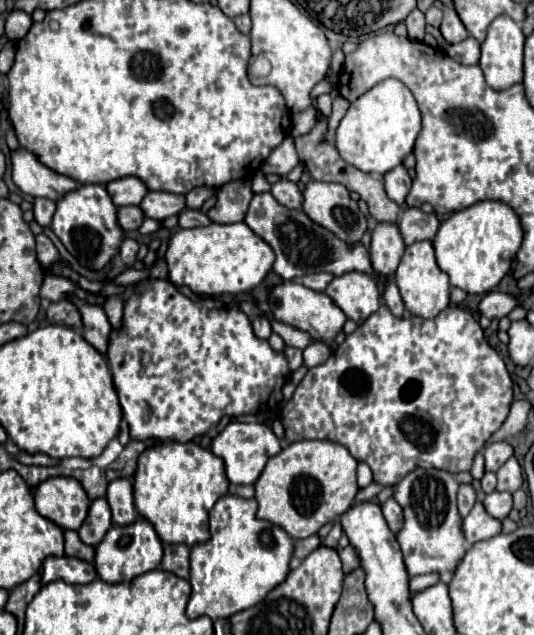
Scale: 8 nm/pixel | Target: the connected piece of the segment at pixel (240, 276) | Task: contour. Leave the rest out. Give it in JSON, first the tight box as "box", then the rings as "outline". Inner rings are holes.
{"box":[166,223,274,293],"outline":[[[210,223],[206,227],[180,229],[166,249],[168,281],[190,287],[194,293],[248,293],[264,281],[274,263],[274,251],[246,223]]]}

